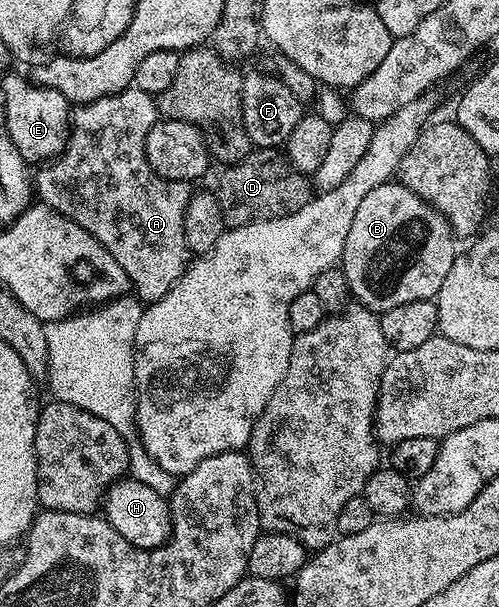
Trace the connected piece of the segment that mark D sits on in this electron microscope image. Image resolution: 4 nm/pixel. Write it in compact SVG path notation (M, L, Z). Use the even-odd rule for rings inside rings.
M252 149L249 155L228 165L215 193L219 199L224 221L233 228L249 221L268 220L295 213L311 200L313 184L310 177L292 167L278 149Z

